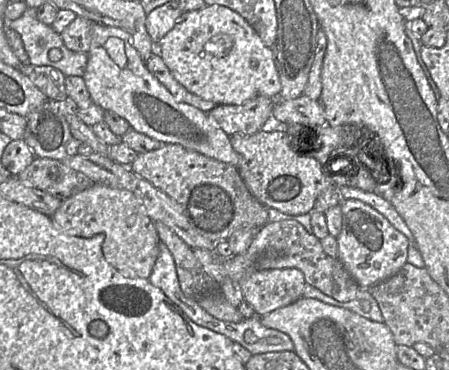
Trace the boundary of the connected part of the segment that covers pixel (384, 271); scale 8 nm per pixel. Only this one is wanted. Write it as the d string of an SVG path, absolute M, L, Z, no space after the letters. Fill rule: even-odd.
M343 199L342 229L337 237L338 259L361 288L370 288L397 273L406 263L408 238L372 206L356 199Z

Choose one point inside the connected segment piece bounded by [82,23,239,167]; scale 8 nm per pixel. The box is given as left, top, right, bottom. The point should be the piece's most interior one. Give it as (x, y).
(116, 77)

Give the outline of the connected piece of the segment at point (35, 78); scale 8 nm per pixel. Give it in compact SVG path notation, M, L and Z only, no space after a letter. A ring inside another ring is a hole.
M22 63L19 71L28 77L48 100L68 104L66 76L61 71L50 66L34 66L29 63Z

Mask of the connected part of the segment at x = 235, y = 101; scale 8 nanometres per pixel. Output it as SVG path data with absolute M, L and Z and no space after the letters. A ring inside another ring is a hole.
M214 4L184 12L174 27L155 45L154 53L158 53L179 84L190 93L216 105L241 105L258 96L277 99L281 91L273 49L263 43L241 15L225 6Z

